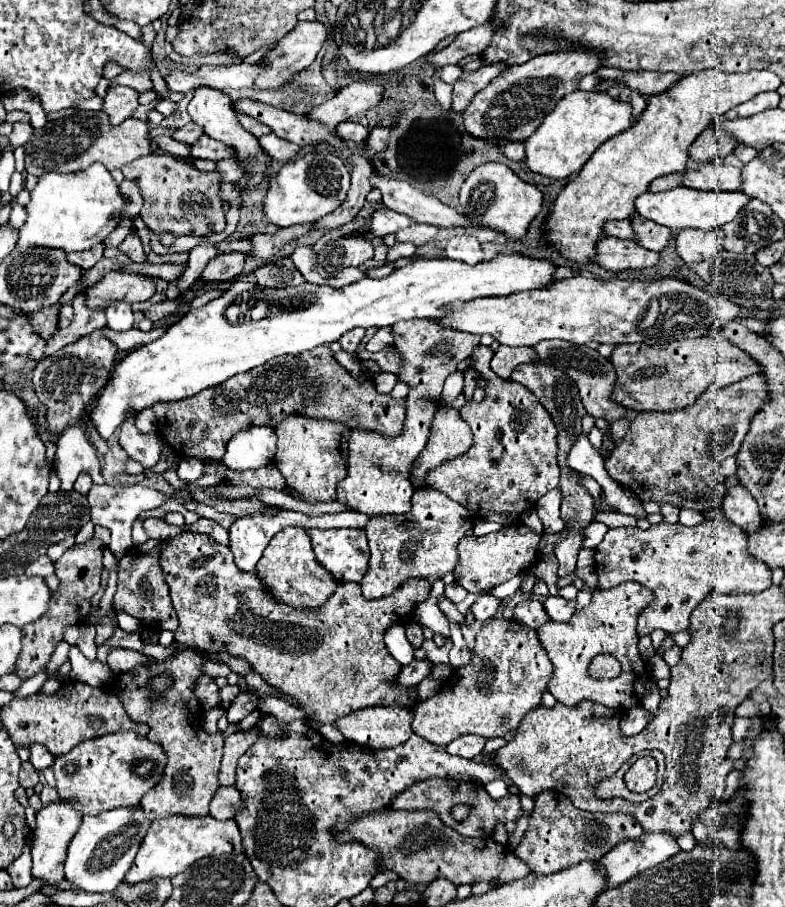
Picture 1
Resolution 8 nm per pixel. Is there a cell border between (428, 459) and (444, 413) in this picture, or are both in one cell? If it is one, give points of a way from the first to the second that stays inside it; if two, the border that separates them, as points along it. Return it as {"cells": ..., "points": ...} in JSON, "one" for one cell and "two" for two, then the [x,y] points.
{"cells":"one","points":[[443,439]]}

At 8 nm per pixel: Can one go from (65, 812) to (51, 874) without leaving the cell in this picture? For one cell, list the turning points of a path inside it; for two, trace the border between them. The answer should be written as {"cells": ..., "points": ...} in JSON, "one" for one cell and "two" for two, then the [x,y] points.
{"cells":"one","points":[[62,830],[46,873]]}

